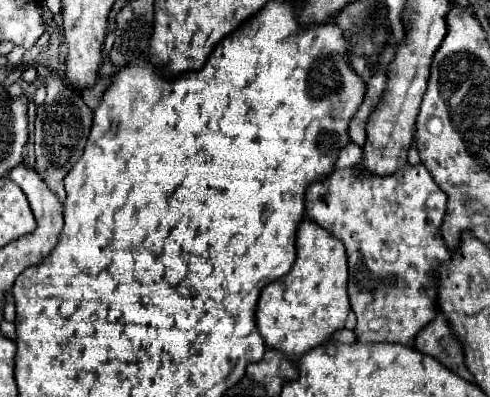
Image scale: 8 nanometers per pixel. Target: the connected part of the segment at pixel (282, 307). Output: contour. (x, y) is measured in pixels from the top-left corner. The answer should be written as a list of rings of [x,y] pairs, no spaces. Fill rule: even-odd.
[[[304,217],[296,233],[296,261],[292,271],[266,285],[260,293],[256,323],[266,345],[296,359],[330,339],[334,331],[344,327],[350,313],[346,281],[348,257],[344,243]]]

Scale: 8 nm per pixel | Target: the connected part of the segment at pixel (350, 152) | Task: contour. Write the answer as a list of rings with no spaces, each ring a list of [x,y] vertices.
[[[348,143],[344,149],[340,149],[338,159],[336,159],[336,169],[346,169],[346,167],[354,167],[358,161],[362,159],[362,147],[356,143]]]

